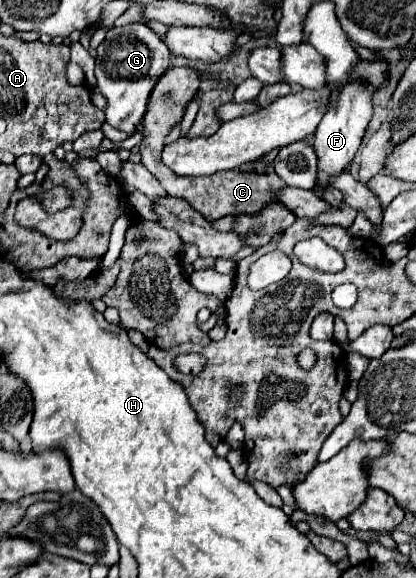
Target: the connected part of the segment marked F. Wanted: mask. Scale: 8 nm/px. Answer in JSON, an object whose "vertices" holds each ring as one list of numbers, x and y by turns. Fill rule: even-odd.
{"vertices":[[351,83,339,91,337,101,331,101,329,111,325,113,325,117,321,119,317,131,315,131,315,139,313,139,313,149,317,153,317,181,315,181,315,189,325,189,331,185,333,177,341,175,343,171,347,171,347,167,351,165,367,123,371,121,373,115,373,107,371,107,371,87,367,87,365,83]]}

